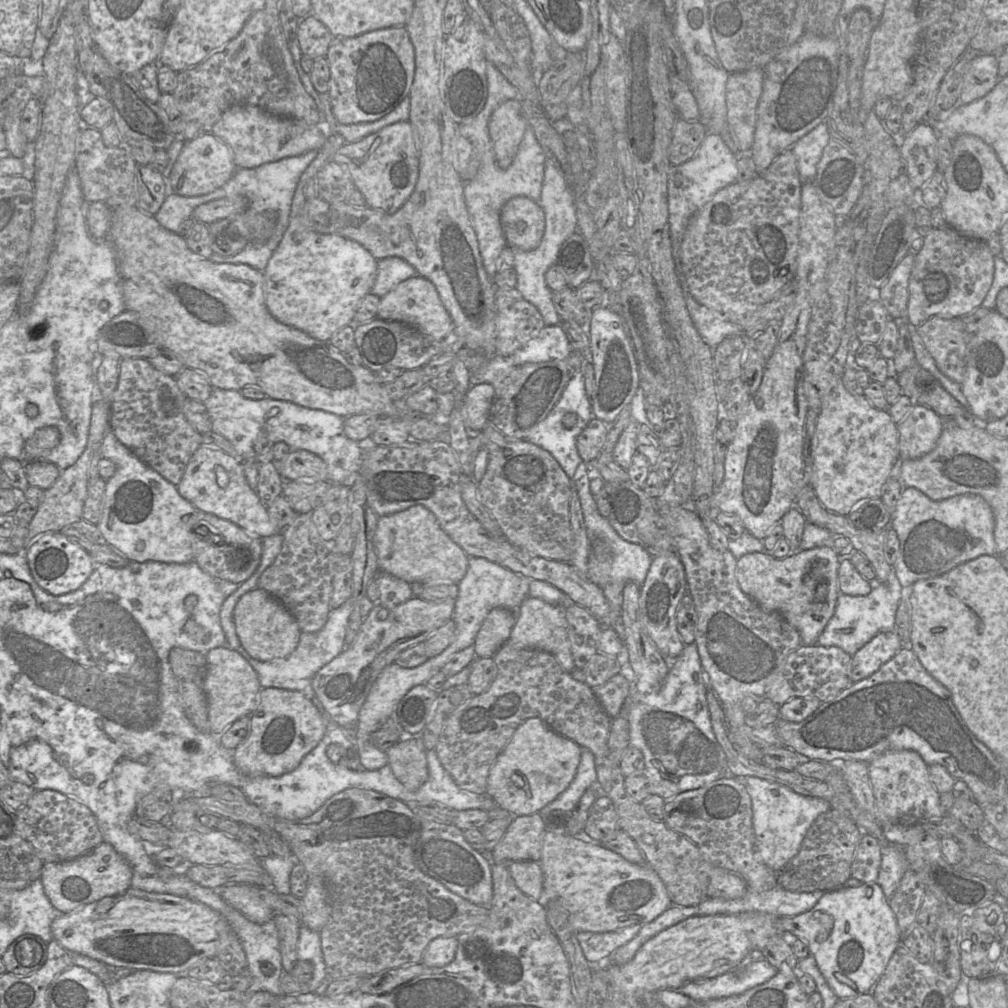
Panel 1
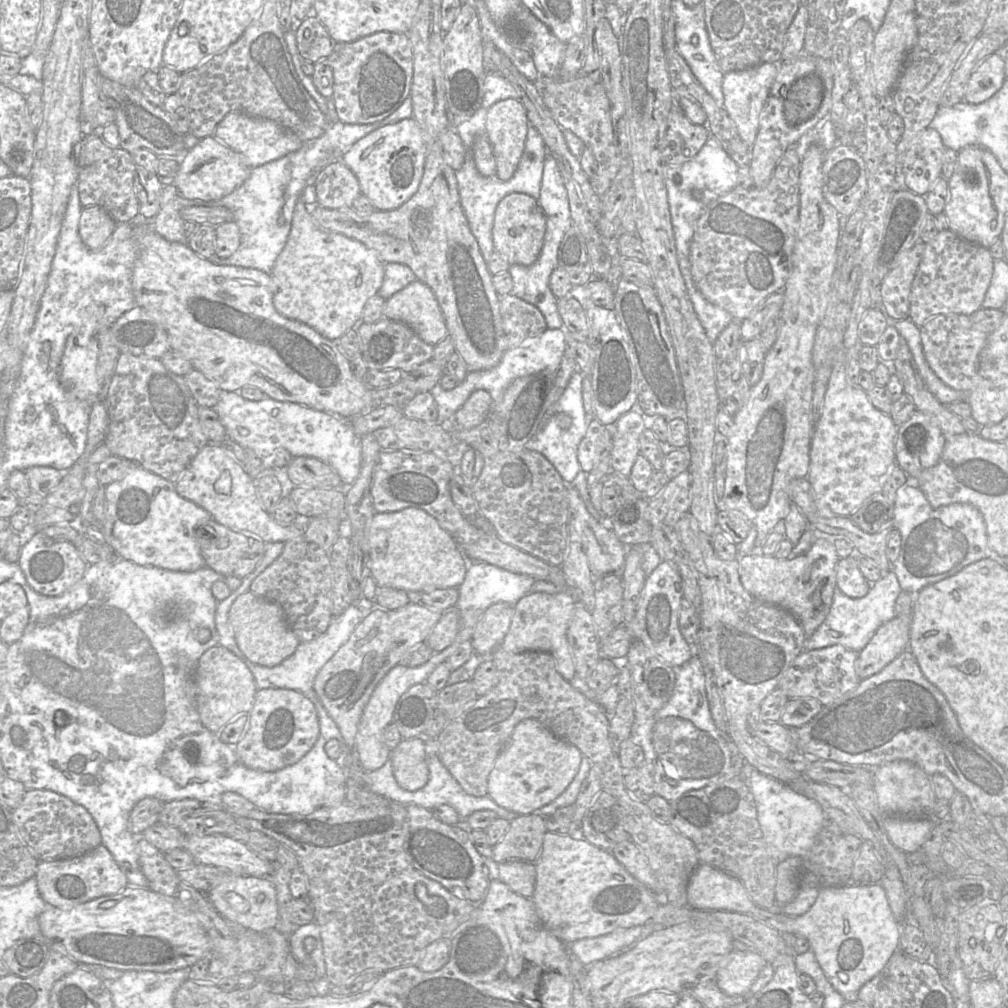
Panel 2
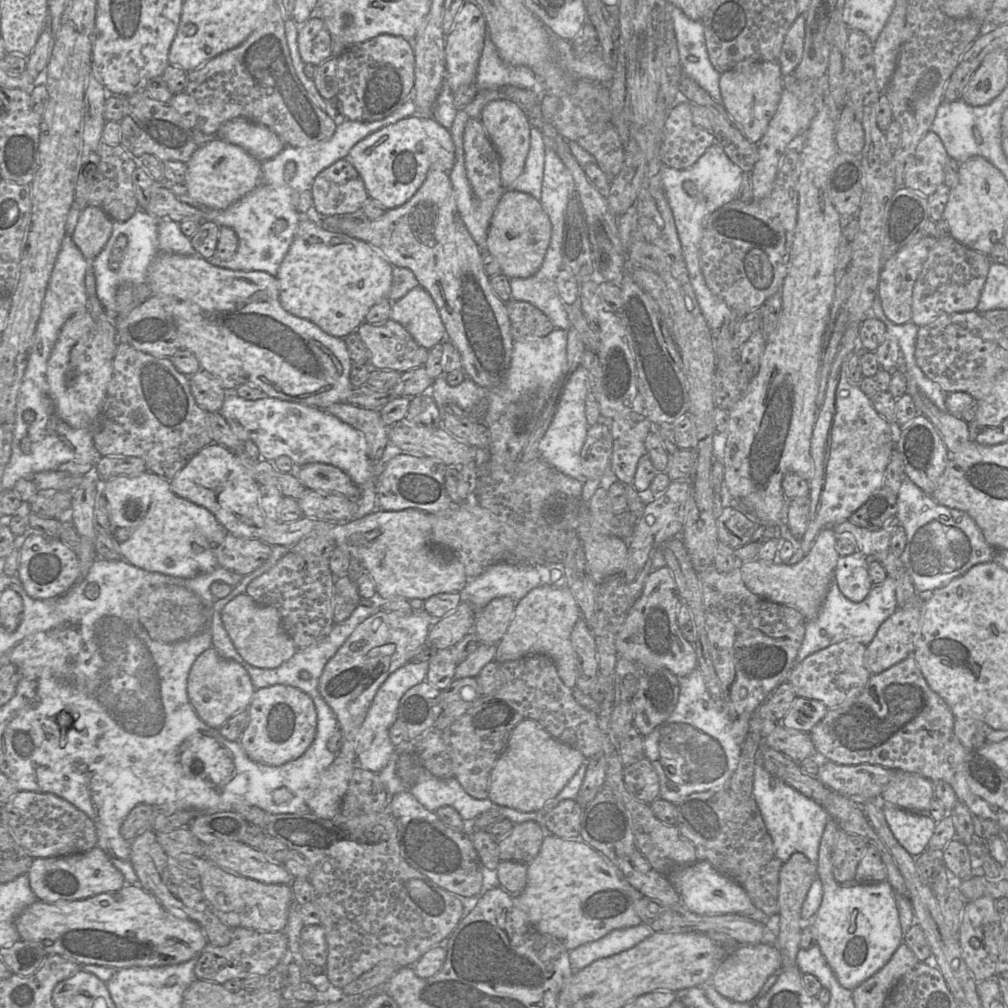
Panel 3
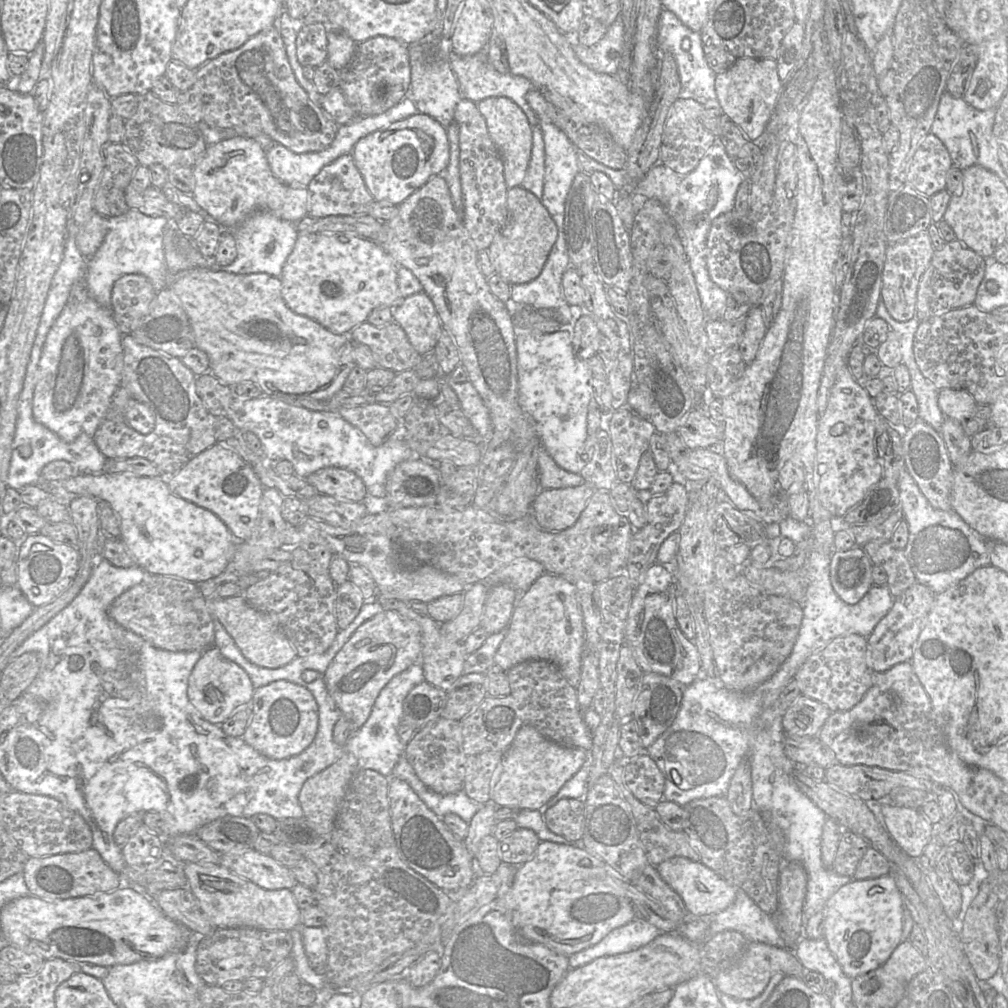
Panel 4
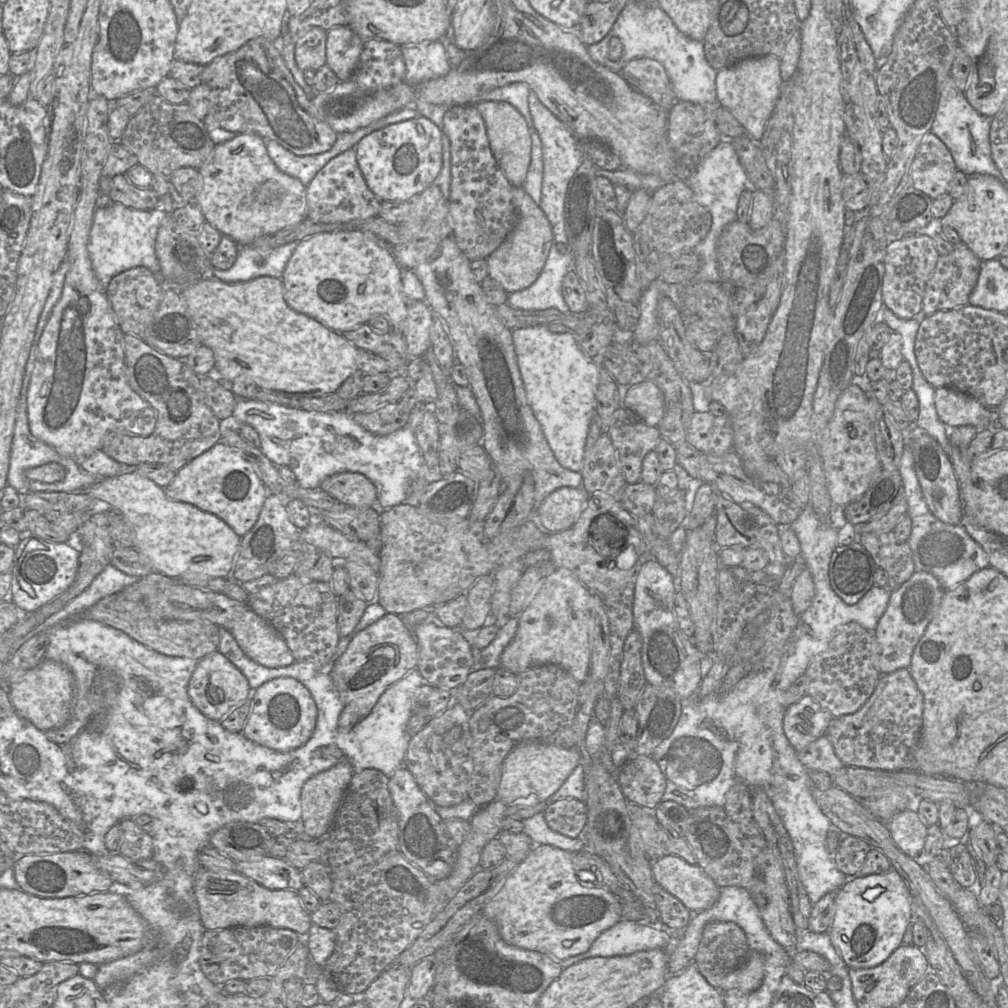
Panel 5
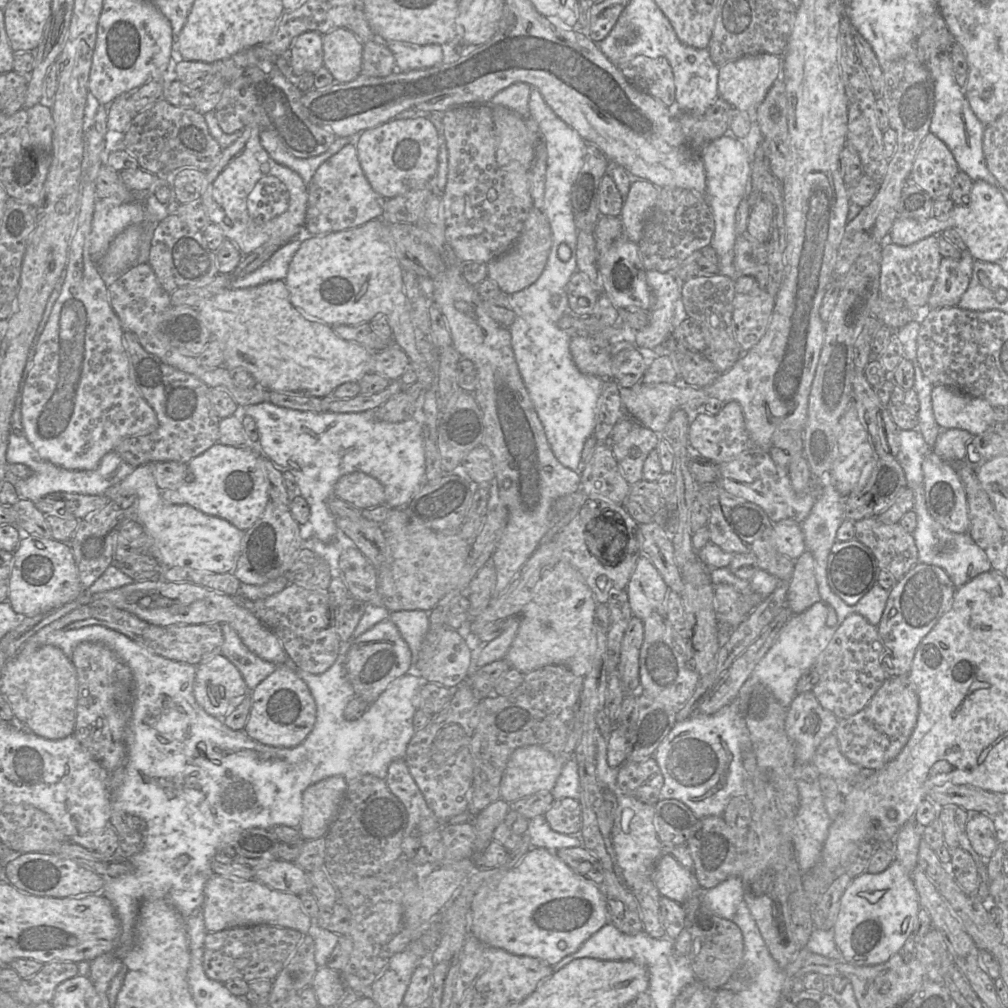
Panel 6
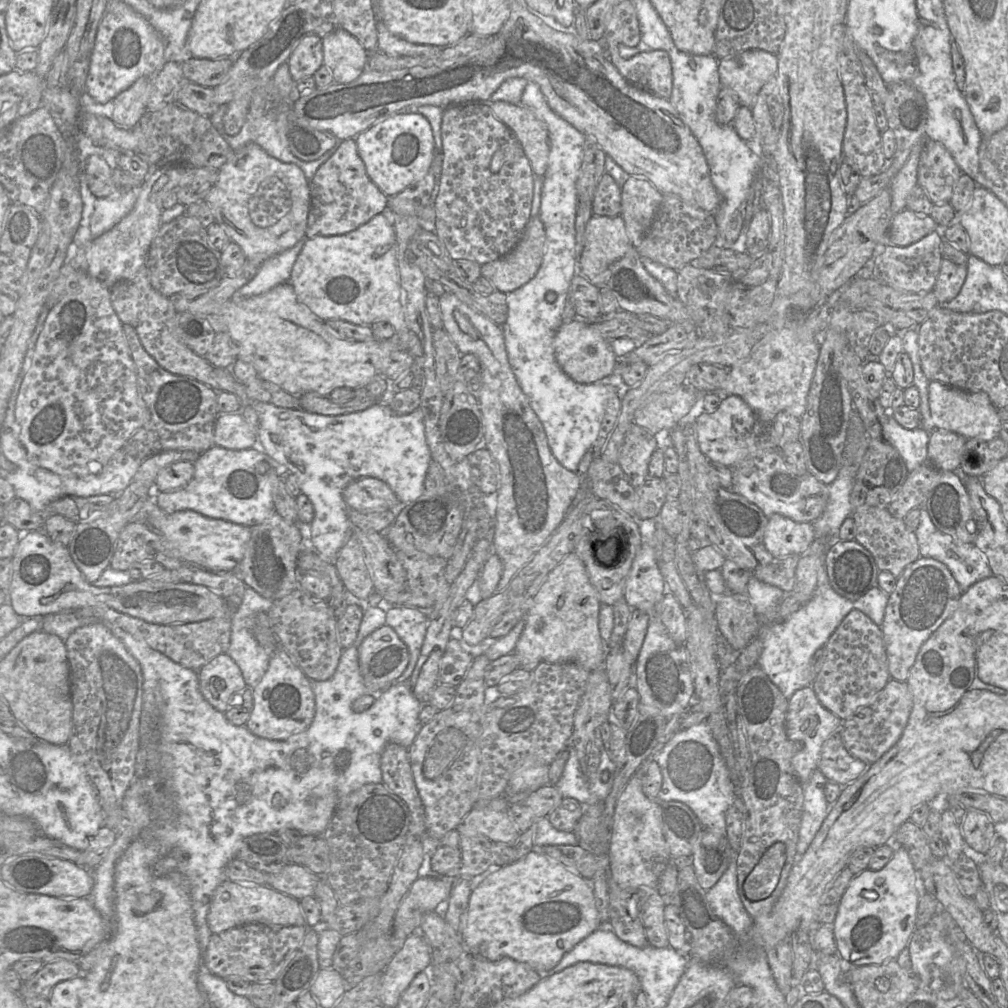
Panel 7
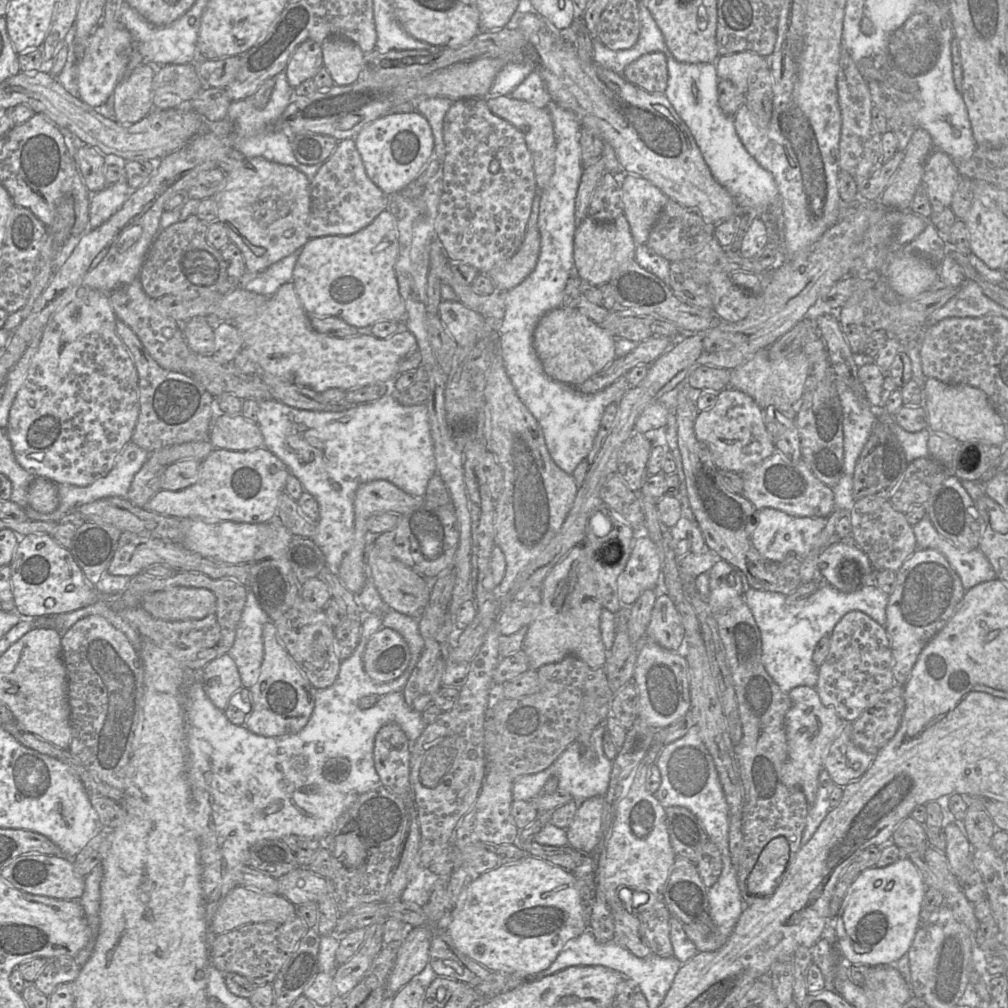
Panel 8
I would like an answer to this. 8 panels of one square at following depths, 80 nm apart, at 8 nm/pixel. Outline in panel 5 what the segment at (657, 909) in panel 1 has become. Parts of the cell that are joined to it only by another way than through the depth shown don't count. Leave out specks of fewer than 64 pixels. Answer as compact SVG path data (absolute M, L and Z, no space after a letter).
M534 845L526 858L510 873L502 888L483 908L483 915L496 923L502 939L509 945L533 950L559 962L586 952L605 930L619 922L621 905L618 898L601 887L583 885L573 868L573 855L551 845Z

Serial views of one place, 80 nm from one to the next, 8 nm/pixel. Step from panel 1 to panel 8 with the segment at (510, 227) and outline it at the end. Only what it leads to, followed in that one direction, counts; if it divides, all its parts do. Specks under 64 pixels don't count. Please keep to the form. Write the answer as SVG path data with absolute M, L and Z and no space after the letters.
M537 228L528 229L516 253L502 266L487 275L495 287L510 290L525 280L534 270L540 252L540 234Z

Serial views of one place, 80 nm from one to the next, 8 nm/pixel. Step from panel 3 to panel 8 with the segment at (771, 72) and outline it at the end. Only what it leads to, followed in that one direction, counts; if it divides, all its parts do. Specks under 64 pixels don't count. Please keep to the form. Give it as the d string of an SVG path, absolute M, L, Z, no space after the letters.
M745 51L719 56L715 67L719 79L731 81L745 94L749 76L757 70L769 68L769 59L754 52Z

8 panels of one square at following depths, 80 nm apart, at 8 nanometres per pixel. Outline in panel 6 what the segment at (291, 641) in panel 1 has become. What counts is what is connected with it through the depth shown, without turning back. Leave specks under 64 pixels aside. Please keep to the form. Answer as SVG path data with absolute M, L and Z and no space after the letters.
M154 578L134 581L131 584L95 594L92 601L113 605L126 610L154 625L228 623L244 645L261 659L275 664L288 663L289 659L278 637L248 609L239 605L235 597L215 592L187 582L169 582Z

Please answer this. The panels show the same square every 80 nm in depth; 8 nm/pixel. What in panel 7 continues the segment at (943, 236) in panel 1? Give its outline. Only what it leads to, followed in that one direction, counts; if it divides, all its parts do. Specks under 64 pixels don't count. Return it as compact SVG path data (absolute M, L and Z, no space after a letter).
M942 259L940 272L933 289L939 304L949 302L959 294L967 271L967 265L957 265L948 259Z

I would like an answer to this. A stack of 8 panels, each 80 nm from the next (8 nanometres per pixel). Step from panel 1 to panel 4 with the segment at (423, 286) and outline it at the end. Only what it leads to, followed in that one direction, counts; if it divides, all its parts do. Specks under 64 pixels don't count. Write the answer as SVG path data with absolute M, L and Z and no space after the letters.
M424 291L401 299L392 307L392 316L419 354L434 349L442 324L432 300Z

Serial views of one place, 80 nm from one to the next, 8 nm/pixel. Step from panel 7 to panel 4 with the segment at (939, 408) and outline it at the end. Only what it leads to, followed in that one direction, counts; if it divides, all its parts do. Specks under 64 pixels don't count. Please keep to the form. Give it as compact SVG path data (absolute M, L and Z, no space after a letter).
M948 388L939 391L938 405L944 417L962 424L974 417L978 406L966 390Z

